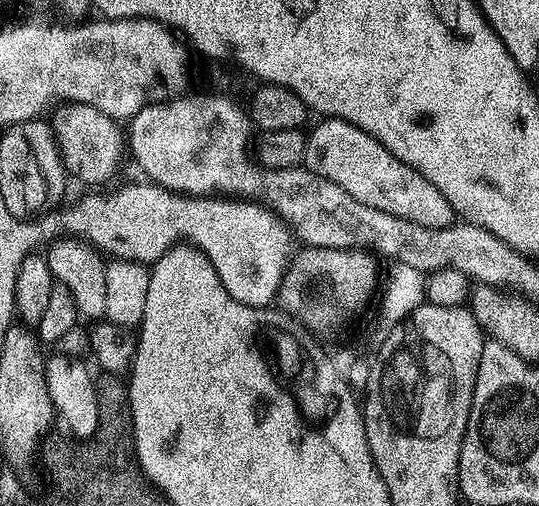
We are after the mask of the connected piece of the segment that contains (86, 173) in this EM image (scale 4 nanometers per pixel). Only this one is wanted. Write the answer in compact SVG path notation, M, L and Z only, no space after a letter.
M61 102L50 118L52 135L60 149L60 159L65 172L80 183L104 183L115 173L120 163L120 153L126 145L120 137L117 120L85 103Z

